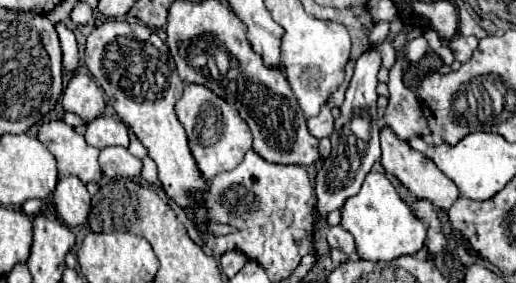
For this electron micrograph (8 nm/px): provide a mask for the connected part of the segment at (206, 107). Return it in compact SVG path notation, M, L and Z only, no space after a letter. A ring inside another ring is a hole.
M185 86L185 92L177 102L177 116L187 130L191 152L195 154L199 170L207 180L221 172L233 170L243 160L245 152L251 150L251 134L247 134L247 126L243 126L243 120L235 114L235 106L223 102L223 98L211 94L205 86Z

